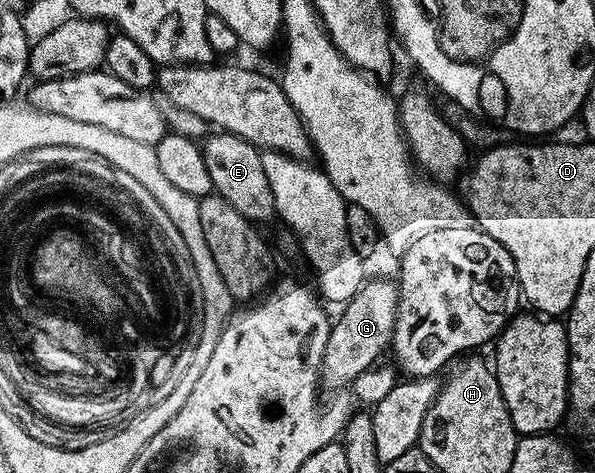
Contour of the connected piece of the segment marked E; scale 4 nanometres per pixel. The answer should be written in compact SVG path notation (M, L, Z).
M211 133L202 140L201 148L205 157L205 165L209 168L209 177L213 177L214 194L220 199L229 201L237 213L241 213L252 224L267 223L276 218L273 193L261 165L260 148L254 147L236 135Z

